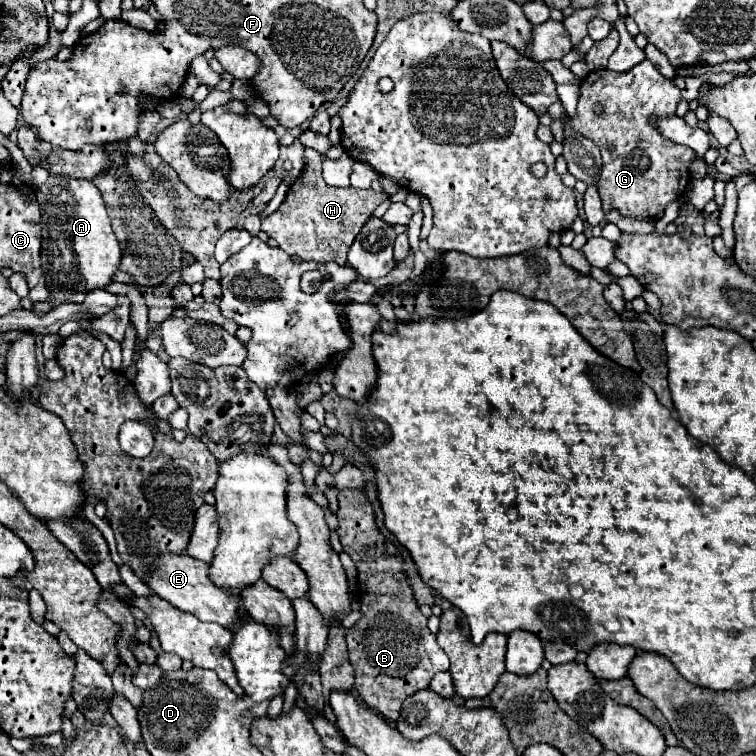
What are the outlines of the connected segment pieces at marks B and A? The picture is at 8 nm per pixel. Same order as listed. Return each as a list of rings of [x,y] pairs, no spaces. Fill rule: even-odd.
[[[343,490],[339,494],[337,520],[337,534],[343,550],[357,566],[363,614],[363,618],[359,618],[345,636],[349,660],[355,668],[353,688],[369,708],[377,710],[387,720],[397,720],[403,700],[429,688],[429,682],[437,672],[449,670],[449,658],[439,648],[437,638],[429,632],[427,618],[417,608],[413,590],[403,574],[403,558],[377,530],[373,508],[363,490]]]
[[[49,176],[45,184],[37,188],[37,200],[41,208],[41,226],[43,226],[43,254],[41,264],[45,270],[45,280],[49,286],[51,296],[57,296],[59,290],[79,290],[89,292],[95,288],[103,288],[111,282],[113,272],[119,268],[121,250],[119,242],[111,230],[111,220],[105,210],[105,202],[89,180],[79,178],[65,178],[65,176]]]

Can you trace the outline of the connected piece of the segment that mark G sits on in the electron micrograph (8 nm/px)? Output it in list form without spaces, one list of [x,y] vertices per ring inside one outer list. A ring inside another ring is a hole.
[[[643,60],[625,74],[595,70],[581,82],[577,112],[567,124],[571,130],[593,140],[603,152],[603,170],[597,190],[605,214],[617,210],[621,216],[631,218],[661,218],[665,206],[683,196],[691,180],[687,164],[691,164],[695,152],[663,138],[649,124],[651,116],[673,116],[679,102],[679,88],[663,78],[649,60]],[[597,104],[603,108],[599,116],[595,112]],[[607,144],[613,144],[615,150],[607,150]]]

